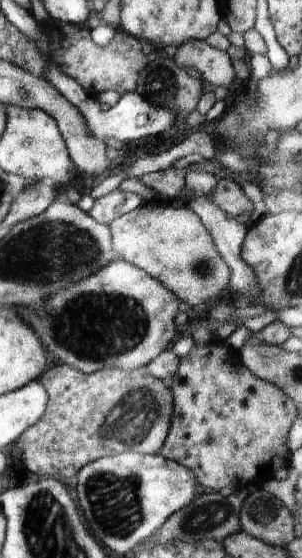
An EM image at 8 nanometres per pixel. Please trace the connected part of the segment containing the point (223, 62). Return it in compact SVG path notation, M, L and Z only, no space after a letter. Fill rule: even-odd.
M190 39L177 48L175 63L180 68L195 68L203 76L204 81L217 87L225 87L228 91L236 79L232 59L227 52L215 48L205 39Z

